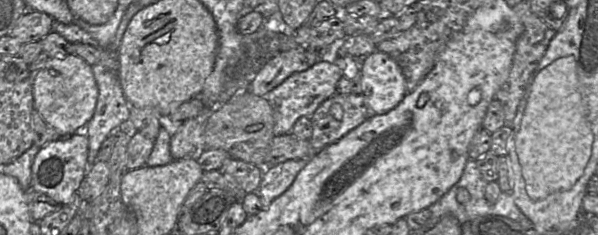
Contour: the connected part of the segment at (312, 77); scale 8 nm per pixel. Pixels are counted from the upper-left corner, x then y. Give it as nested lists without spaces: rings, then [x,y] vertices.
[[[334,48],[322,52],[322,57],[305,71],[295,72],[265,97],[273,108],[275,136],[290,133],[296,121],[302,116],[312,116],[320,104],[337,93],[337,84],[344,76],[343,69],[336,63]]]

